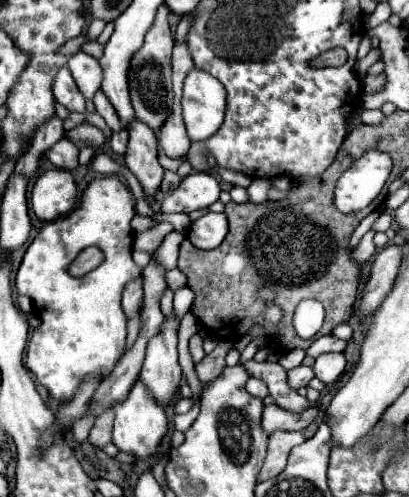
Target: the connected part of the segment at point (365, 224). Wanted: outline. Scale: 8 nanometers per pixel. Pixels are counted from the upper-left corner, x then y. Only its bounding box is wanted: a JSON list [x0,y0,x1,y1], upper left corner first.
[349,210,380,249]

